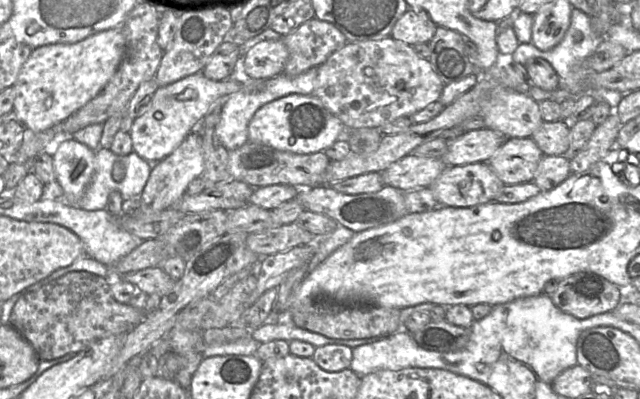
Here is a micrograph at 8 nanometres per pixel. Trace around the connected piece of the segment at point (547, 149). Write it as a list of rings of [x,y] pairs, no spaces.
[[[543,122],[531,138],[544,155],[560,156],[569,154],[569,133],[569,122]]]

